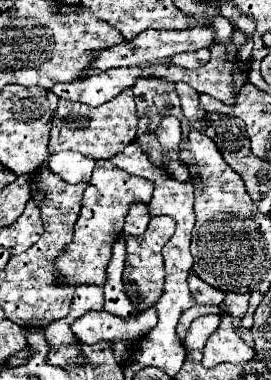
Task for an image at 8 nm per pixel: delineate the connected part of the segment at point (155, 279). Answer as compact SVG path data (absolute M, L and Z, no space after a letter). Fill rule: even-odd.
M155 217L149 221L149 227L139 237L125 237L127 241L127 259L123 269L123 283L137 283L141 293L141 303L137 303L137 309L149 309L157 303L159 293L163 293L163 257L161 249L175 233L175 221L171 217Z

